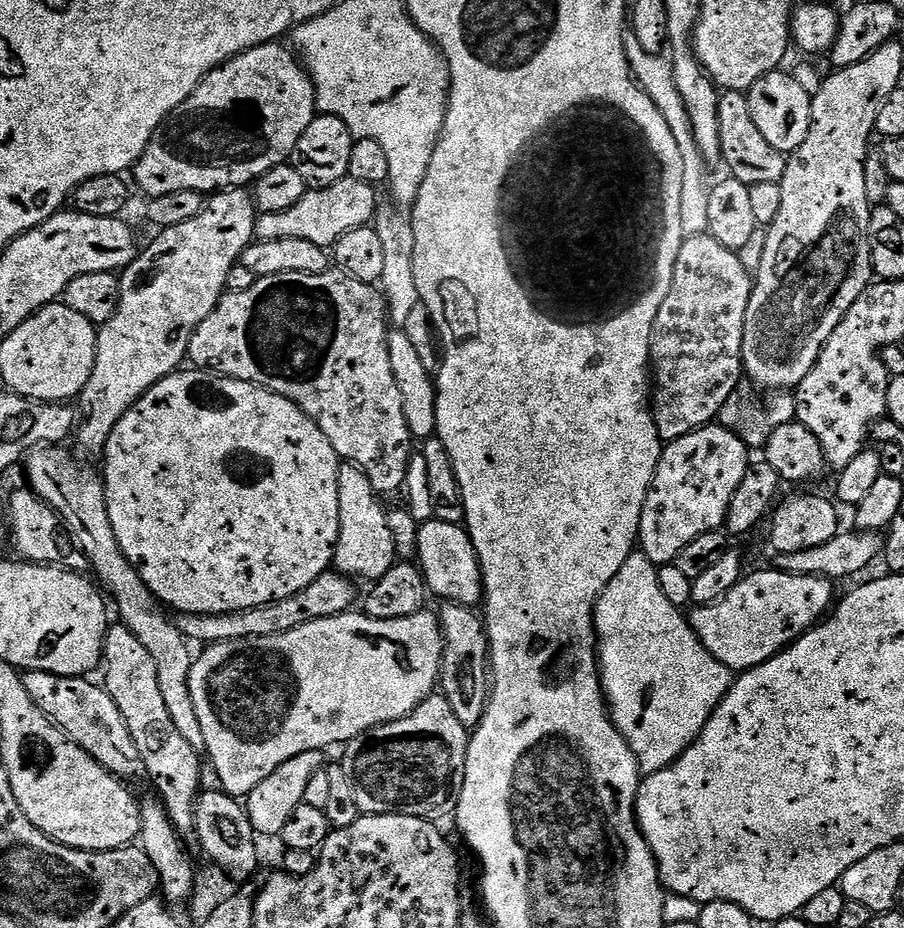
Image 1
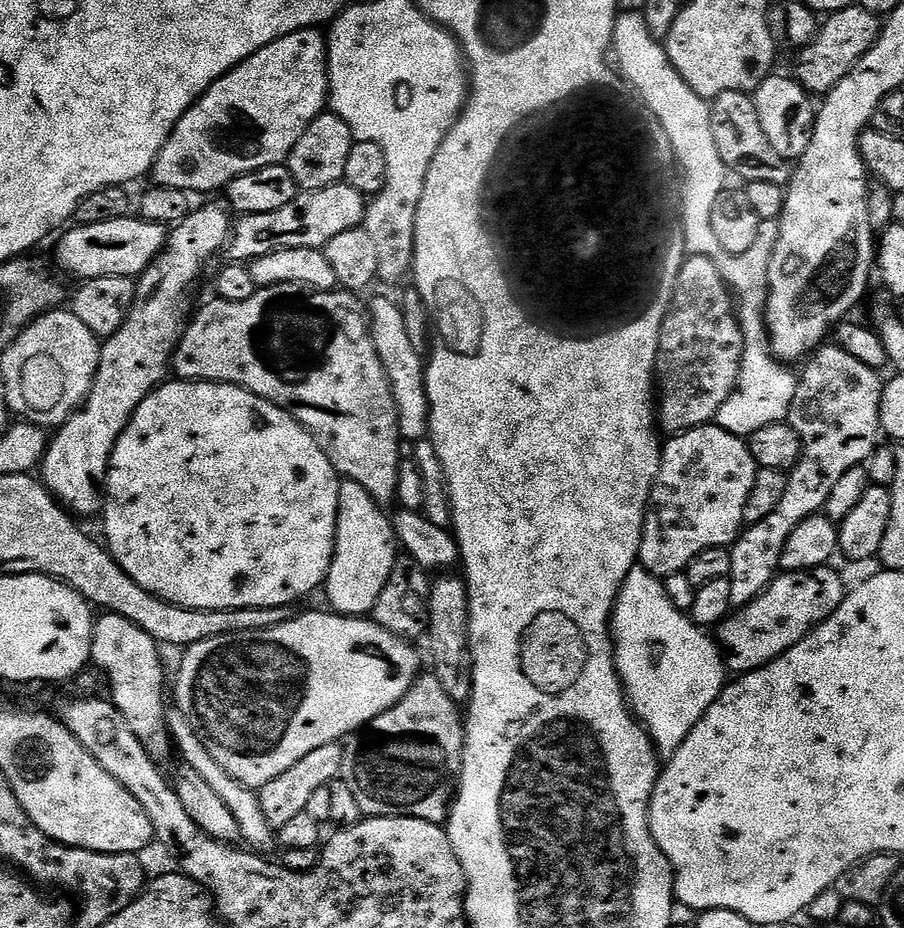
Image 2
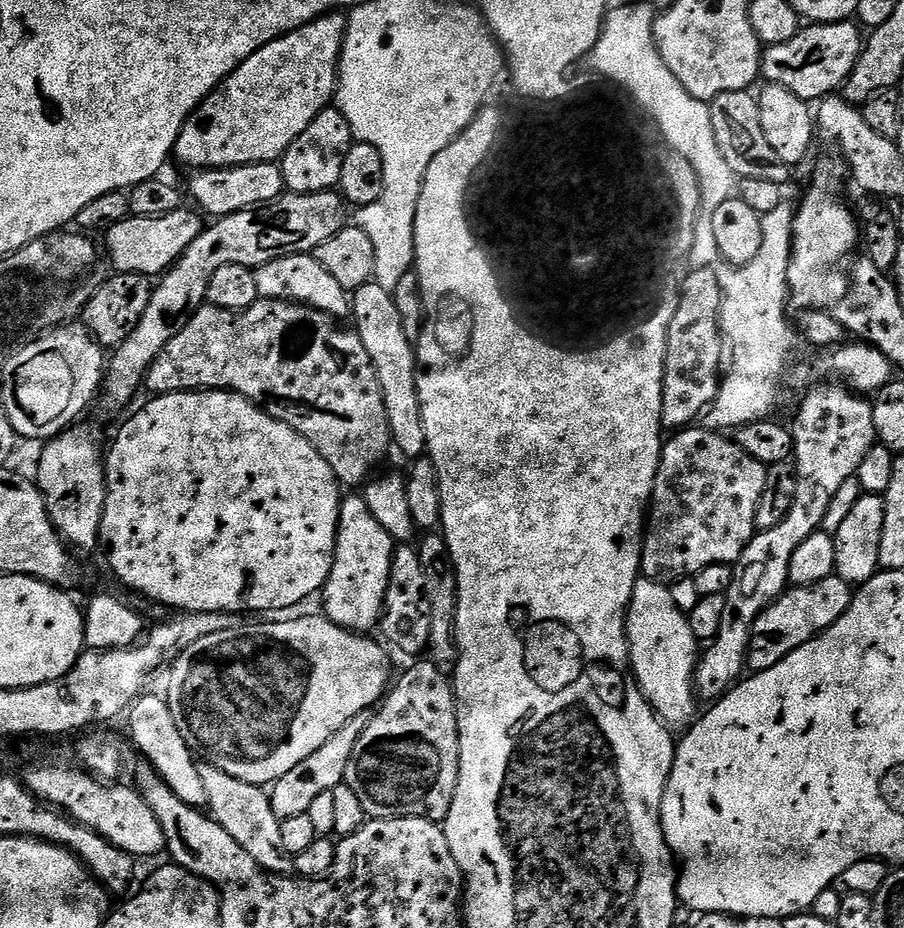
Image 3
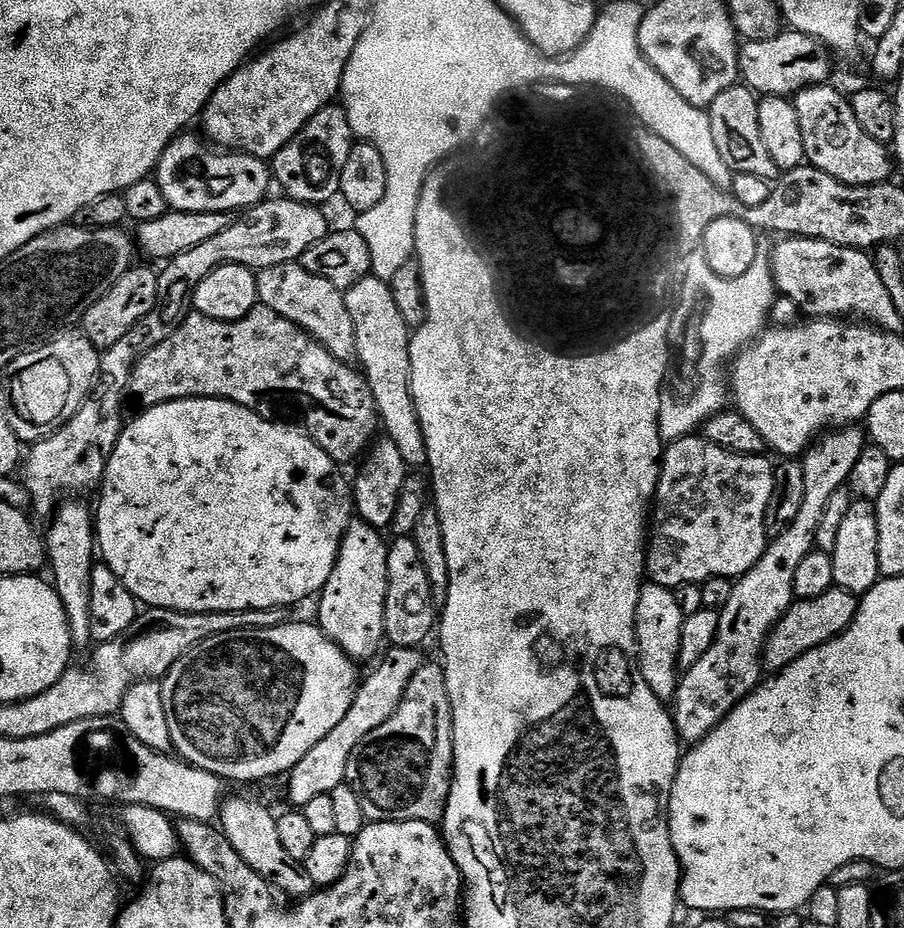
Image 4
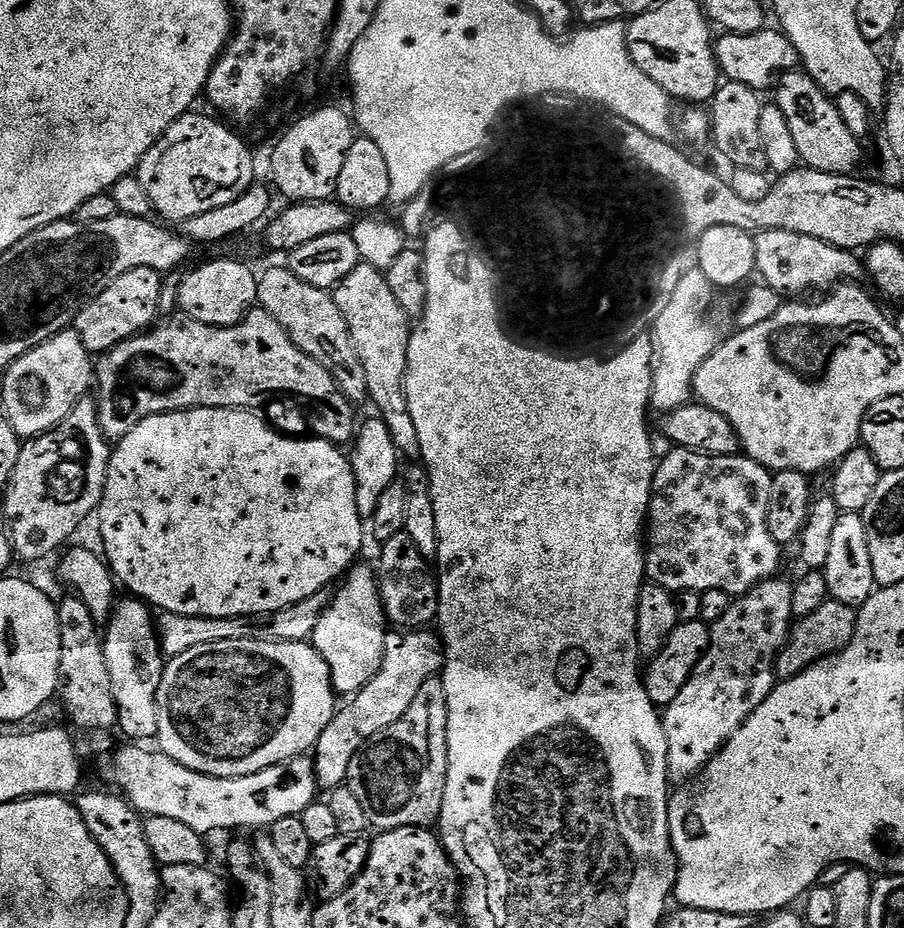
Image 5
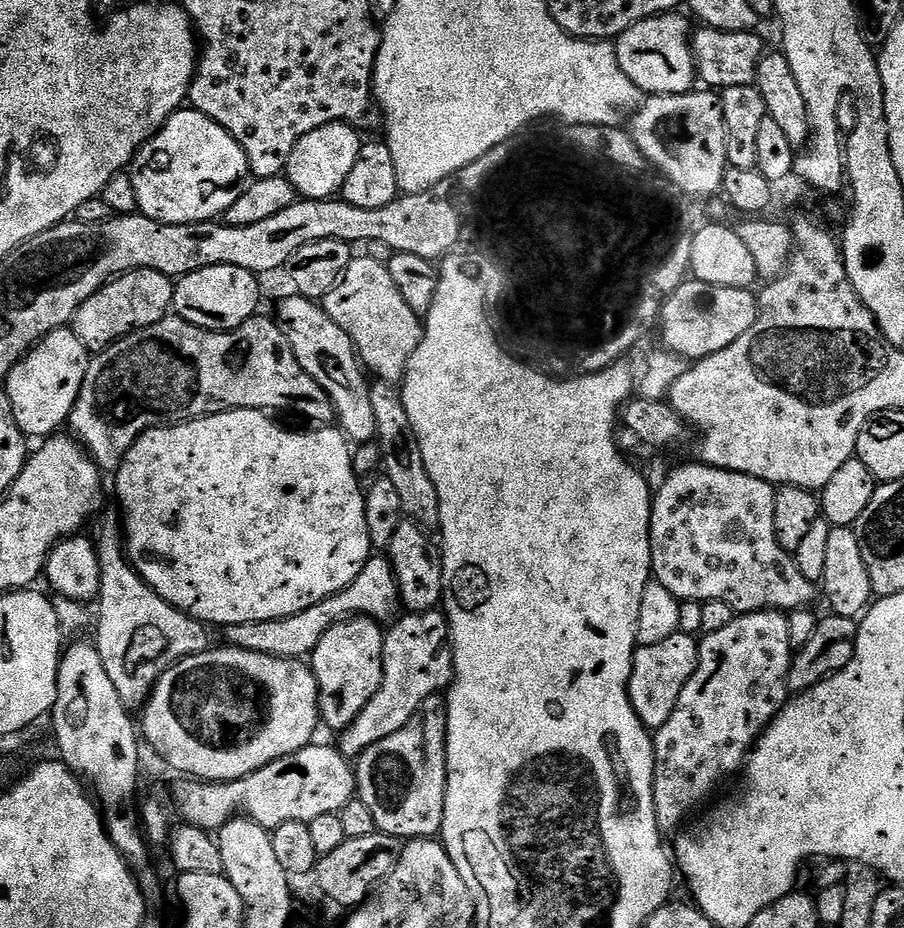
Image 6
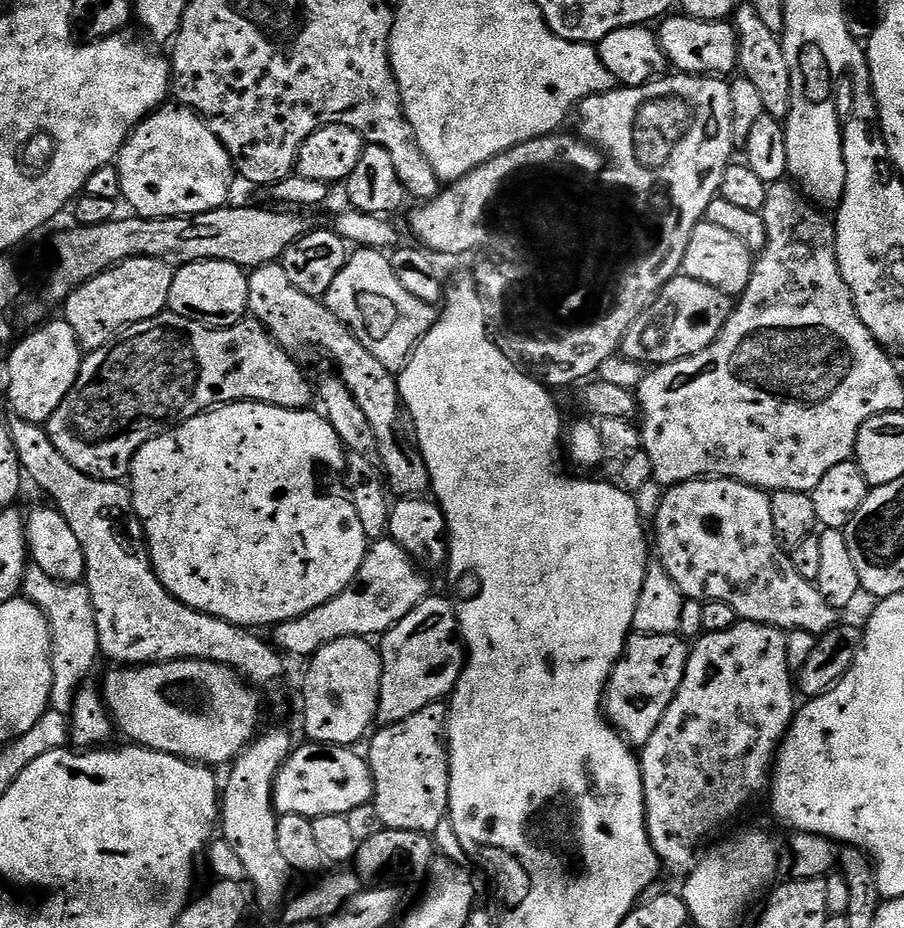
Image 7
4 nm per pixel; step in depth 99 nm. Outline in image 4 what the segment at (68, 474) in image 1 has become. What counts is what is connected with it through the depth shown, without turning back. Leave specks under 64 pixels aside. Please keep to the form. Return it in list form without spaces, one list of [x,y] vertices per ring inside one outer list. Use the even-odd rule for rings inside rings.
[[[228,797],[221,803],[218,814],[221,832],[238,851],[239,857],[255,873],[263,878],[275,891],[280,891],[293,900],[304,899],[315,891],[313,878],[305,870],[303,861],[289,856],[278,840],[278,828],[274,812],[270,812],[264,805],[246,798]]]

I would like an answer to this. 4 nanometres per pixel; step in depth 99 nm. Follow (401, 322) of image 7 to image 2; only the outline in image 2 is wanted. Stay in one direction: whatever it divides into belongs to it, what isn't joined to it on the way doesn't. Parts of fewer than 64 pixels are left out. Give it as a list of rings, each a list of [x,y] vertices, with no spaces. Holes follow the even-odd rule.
[[[376,296],[372,300],[372,305],[370,303],[367,305],[366,315],[368,327],[372,329],[372,341],[378,350],[378,358],[382,358],[382,366],[392,384],[400,435],[409,442],[425,439],[430,432],[428,419],[432,409],[428,401],[428,387],[424,381],[426,360],[421,352],[414,350],[414,342],[410,342],[404,309],[388,296]]]

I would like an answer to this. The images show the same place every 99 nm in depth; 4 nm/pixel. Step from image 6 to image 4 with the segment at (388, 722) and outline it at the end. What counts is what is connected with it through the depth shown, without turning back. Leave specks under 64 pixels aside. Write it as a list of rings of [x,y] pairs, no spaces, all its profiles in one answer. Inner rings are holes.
[[[392,646],[387,650],[388,653],[383,653],[384,661],[365,680],[363,677],[350,710],[346,710],[346,718],[342,718],[342,722],[338,722],[338,726],[334,726],[334,730],[330,730],[330,734],[326,734],[326,738],[322,738],[322,742],[318,742],[318,746],[314,746],[314,750],[310,750],[310,754],[306,754],[306,758],[302,758],[302,762],[298,762],[298,766],[287,773],[288,800],[293,809],[303,810],[306,802],[319,796],[330,796],[339,784],[345,783],[346,766],[358,742],[362,742],[370,730],[378,730],[378,726],[382,726],[382,722],[386,722],[386,718],[398,710],[406,686],[410,686],[410,678],[418,674],[420,667],[426,663],[425,657],[420,657],[420,648]]]

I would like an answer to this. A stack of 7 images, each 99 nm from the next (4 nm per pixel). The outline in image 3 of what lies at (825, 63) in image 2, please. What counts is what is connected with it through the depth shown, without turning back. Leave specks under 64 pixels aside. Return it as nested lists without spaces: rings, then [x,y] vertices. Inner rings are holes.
[[[855,19],[839,20],[833,24],[809,23],[790,42],[782,46],[767,46],[760,58],[760,75],[769,84],[777,84],[790,94],[809,102],[819,102],[826,96],[833,95],[848,81],[852,67],[858,62],[861,52],[866,47],[862,28]]]

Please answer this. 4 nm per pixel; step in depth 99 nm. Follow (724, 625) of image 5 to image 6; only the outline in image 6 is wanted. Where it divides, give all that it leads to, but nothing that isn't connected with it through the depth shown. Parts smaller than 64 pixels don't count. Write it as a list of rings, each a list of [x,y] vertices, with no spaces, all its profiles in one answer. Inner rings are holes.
[[[769,610],[767,612],[745,612],[737,615],[730,622],[730,626],[725,629],[718,630],[716,633],[705,635],[699,641],[700,645],[700,661],[694,670],[694,674],[690,678],[690,682],[686,682],[686,686],[682,690],[682,694],[678,698],[678,702],[674,706],[674,714],[670,714],[670,718],[661,727],[655,729],[652,745],[654,746],[654,754],[656,755],[656,765],[654,766],[654,814],[658,818],[658,826],[661,833],[676,834],[681,831],[689,823],[688,815],[699,806],[703,800],[708,800],[720,787],[723,786],[724,780],[728,780],[736,771],[745,767],[746,761],[756,746],[757,740],[763,736],[769,724],[780,715],[785,704],[790,699],[788,690],[788,675],[792,669],[794,659],[794,645],[790,642],[790,626],[788,625],[788,616],[780,610]]]

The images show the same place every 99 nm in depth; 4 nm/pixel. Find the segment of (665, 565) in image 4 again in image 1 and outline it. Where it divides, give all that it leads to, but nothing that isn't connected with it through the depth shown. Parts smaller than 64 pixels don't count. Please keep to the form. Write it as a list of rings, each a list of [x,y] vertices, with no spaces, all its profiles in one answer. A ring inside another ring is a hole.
[[[713,422],[686,434],[677,440],[667,441],[663,445],[660,461],[654,470],[652,485],[642,510],[640,519],[640,535],[638,548],[656,565],[675,564],[679,555],[695,539],[704,534],[719,532],[728,523],[728,511],[742,478],[746,478],[746,470],[750,466],[750,449],[737,438],[729,428],[721,428],[719,423]]]

